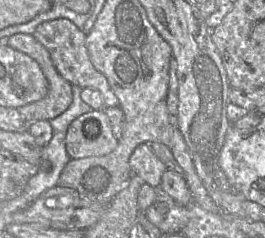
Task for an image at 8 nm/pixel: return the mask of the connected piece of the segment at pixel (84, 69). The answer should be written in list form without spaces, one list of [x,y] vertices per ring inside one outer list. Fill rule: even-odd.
[[[66,18],[45,21],[36,28],[33,36],[48,50],[55,68],[66,81],[81,88],[91,87],[100,91],[105,107],[119,106],[118,98],[110,88],[106,77],[95,69],[90,60],[86,47],[86,34],[72,21]]]

